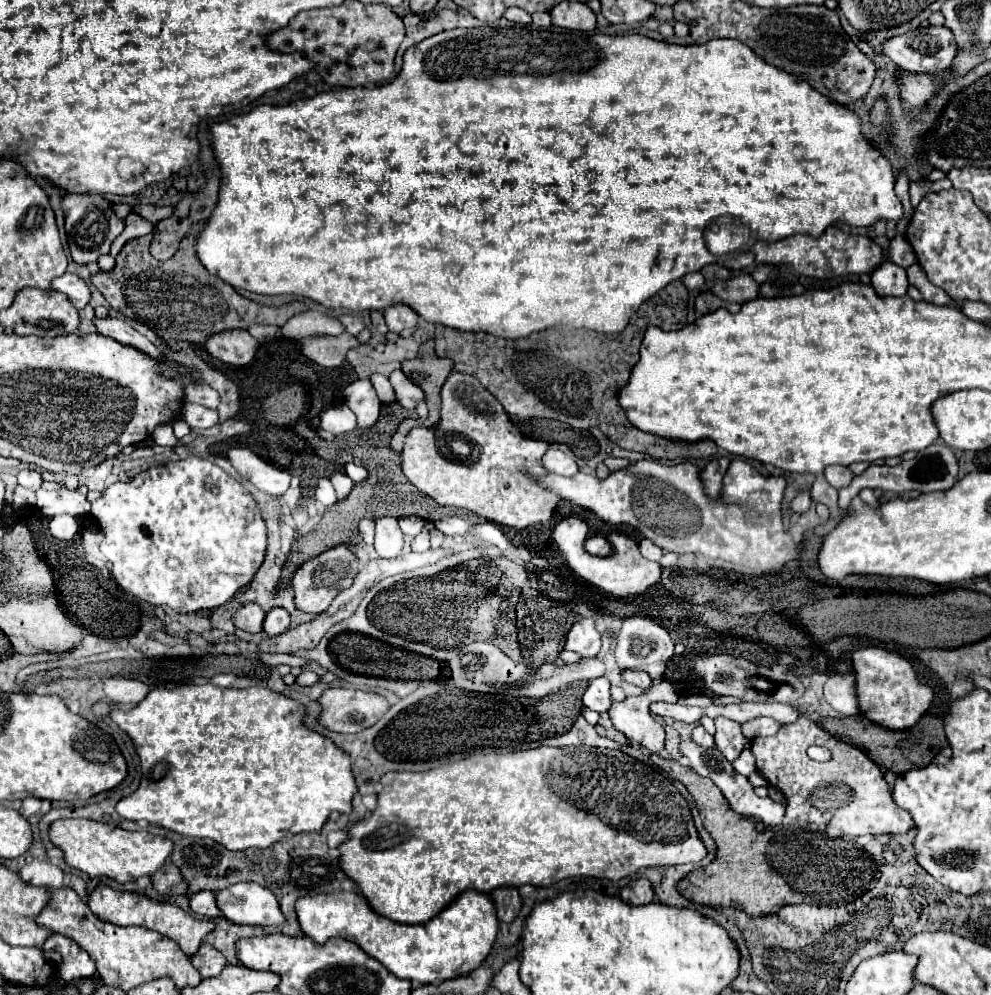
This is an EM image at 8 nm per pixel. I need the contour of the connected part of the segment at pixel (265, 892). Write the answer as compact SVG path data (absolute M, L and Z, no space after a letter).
M254 882L224 888L222 892L216 892L216 900L224 918L234 924L280 926L286 922L278 898L268 888Z

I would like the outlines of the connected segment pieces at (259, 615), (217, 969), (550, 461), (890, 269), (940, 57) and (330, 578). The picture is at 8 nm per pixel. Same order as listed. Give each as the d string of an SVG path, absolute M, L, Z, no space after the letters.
M248 602L246 606L242 606L240 610L236 610L232 614L232 622L236 628L246 630L246 632L260 632L262 630L262 622L264 622L266 612L262 610L262 606L258 602Z
M204 942L200 946L200 950L192 956L192 964L194 964L194 968L198 968L202 978L212 978L222 972L222 968L226 966L226 958L212 944Z
M550 448L542 462L544 462L544 468L550 468L550 472L560 476L574 476L576 472L580 472L580 466L558 448Z
M884 262L872 272L872 286L880 296L906 296L908 290L908 276L906 268Z
M928 26L928 28L916 28L910 30L906 34L888 38L882 44L882 54L888 56L894 64L898 64L900 68L908 70L908 72L926 72L926 74L934 74L940 70L948 70L954 56L956 56L956 48L954 48L954 40L952 40L952 32L946 26Z
M346 544L330 548L330 550L322 552L320 556L308 560L306 564L302 564L296 570L296 574L292 578L292 590L294 590L294 604L296 604L296 608L300 612L308 612L308 614L324 612L340 590L350 588L352 578L354 578L356 572L358 572L356 556L348 550Z

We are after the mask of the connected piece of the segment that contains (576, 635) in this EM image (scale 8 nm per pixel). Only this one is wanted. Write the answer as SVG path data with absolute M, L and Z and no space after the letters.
M590 618L574 622L566 638L566 650L578 652L582 656L596 656L600 652L600 634Z

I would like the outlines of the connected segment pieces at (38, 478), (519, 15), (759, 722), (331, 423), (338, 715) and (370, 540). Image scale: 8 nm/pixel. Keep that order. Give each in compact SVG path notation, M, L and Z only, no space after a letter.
M22 468L18 472L18 484L30 490L38 490L42 486L42 474L36 468Z
M508 8L504 12L504 18L512 22L520 22L520 24L530 24L530 14L526 14L522 8Z
M756 718L756 720L750 720L748 724L742 726L742 730L748 738L774 736L774 734L778 734L778 728L780 728L780 722L776 722L774 718Z
M336 406L336 408L330 408L322 414L320 418L320 426L322 430L334 434L334 436L340 436L340 434L346 434L346 432L352 432L358 428L358 420L354 416L354 412L348 408L348 406Z
M328 688L322 698L320 722L334 732L360 732L376 724L388 710L390 704L384 696L364 690L350 688Z
M362 520L360 522L360 536L368 546L374 544L374 520Z

